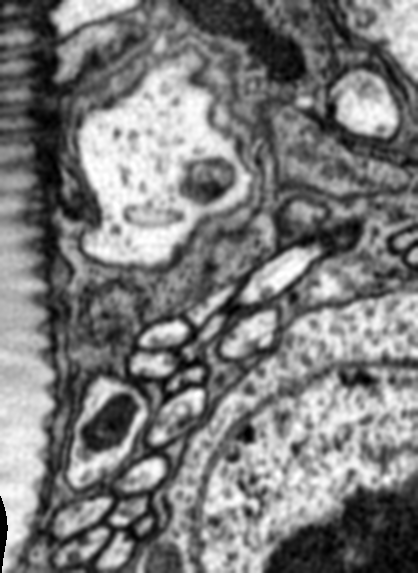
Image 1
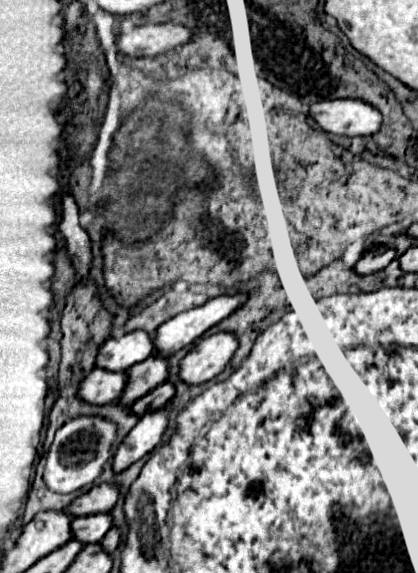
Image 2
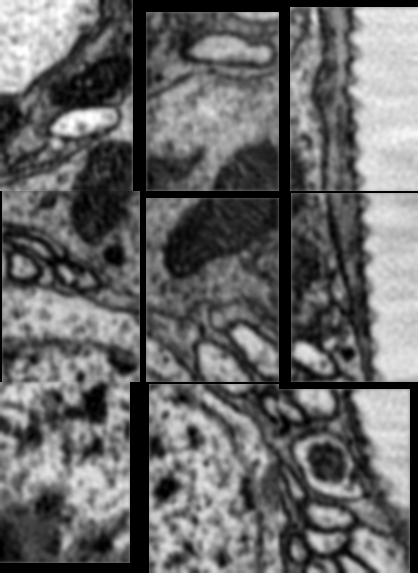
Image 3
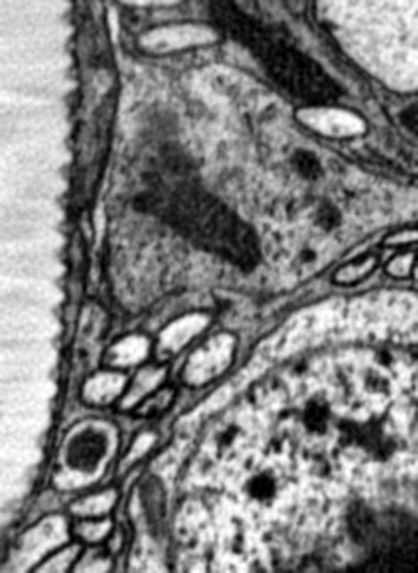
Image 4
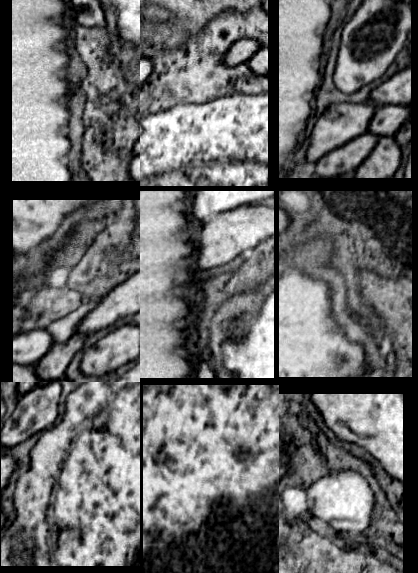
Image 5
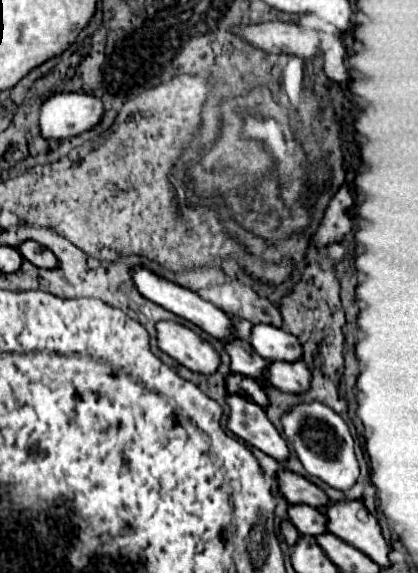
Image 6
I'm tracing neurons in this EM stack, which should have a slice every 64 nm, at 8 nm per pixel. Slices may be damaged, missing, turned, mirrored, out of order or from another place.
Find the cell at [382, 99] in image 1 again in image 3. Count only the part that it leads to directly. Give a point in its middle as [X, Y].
[79, 122]

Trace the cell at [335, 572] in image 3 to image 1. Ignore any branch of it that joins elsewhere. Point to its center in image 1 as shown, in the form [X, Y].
[120, 550]

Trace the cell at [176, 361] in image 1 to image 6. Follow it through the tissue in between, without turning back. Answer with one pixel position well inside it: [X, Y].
[293, 377]

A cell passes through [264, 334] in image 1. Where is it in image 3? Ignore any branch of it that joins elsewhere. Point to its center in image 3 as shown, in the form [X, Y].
[221, 371]

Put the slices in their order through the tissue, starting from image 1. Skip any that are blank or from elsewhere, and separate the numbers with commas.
1, 5, 6, 2, 4, 3

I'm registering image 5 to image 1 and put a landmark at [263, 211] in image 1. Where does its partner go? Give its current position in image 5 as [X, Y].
[136, 220]

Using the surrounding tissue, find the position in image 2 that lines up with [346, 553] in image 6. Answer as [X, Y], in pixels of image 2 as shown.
[60, 557]

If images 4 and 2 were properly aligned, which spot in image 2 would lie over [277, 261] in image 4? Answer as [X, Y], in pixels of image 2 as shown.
[268, 264]

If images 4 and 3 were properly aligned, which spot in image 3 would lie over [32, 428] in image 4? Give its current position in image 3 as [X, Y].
[376, 434]

